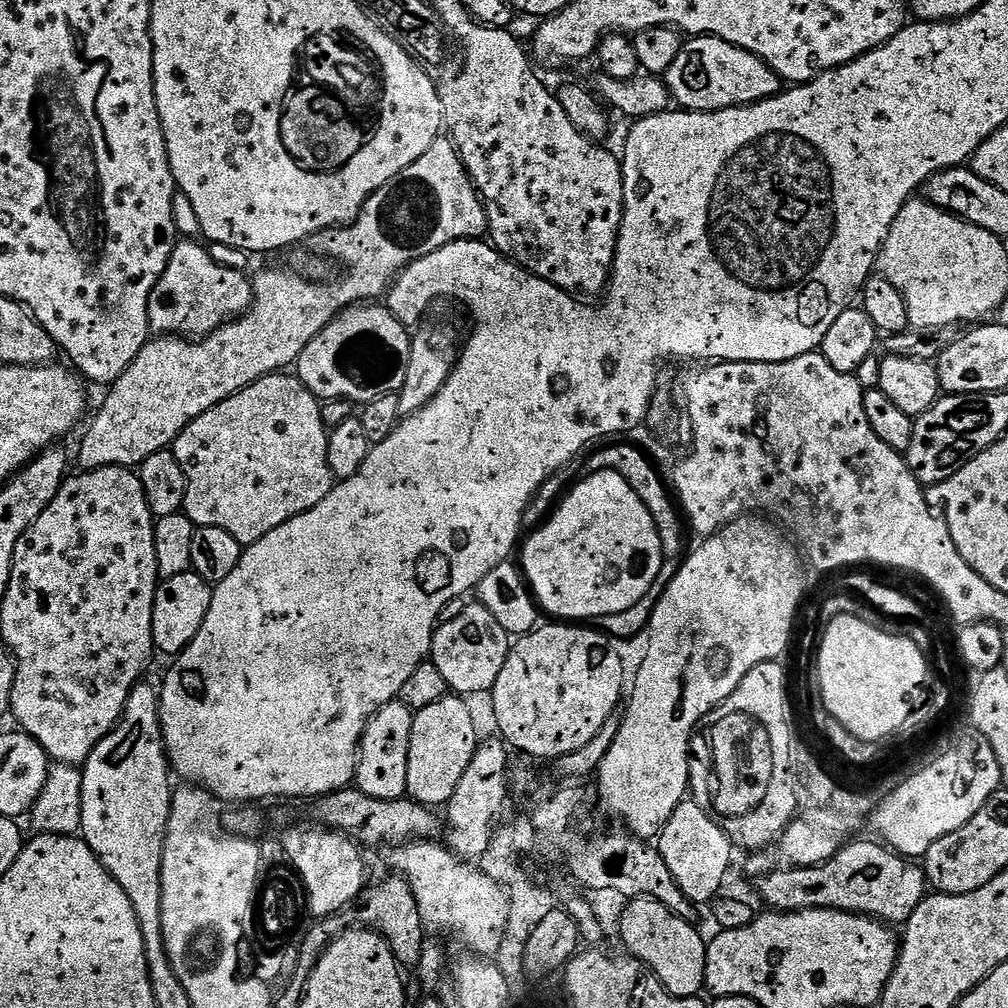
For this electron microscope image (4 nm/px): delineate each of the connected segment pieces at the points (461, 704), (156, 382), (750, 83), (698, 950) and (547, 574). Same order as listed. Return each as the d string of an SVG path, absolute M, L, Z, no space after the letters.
M449 694L434 702L434 706L426 706L413 715L406 782L407 795L416 803L444 806L458 790L458 782L462 782L462 774L466 774L466 766L470 766L478 747L476 720L468 704L467 699Z
M448 138L436 140L402 174L391 180L385 188L375 192L364 204L360 216L350 226L330 228L314 237L314 245L324 256L341 260L348 273L341 280L329 284L315 284L296 272L284 268L268 268L252 280L254 299L252 307L235 322L217 328L203 339L188 339L180 334L164 334L149 339L132 365L122 374L122 378L107 389L108 397L100 408L100 413L92 420L92 429L80 444L80 468L130 468L135 469L150 454L171 449L177 438L190 422L194 422L206 410L218 406L243 388L249 388L255 380L271 376L281 370L288 370L306 350L306 346L329 322L335 320L347 308L365 302L376 302L384 291L408 265L426 254L434 254L447 244L456 240L475 240L488 231L488 212L471 176L460 161L460 153L453 141Z
M717 36L691 37L668 67L666 83L673 101L689 112L717 112L739 104L756 104L782 88L780 75L765 60Z
M647 898L629 899L621 922L622 944L640 960L653 976L663 982L672 996L700 996L705 987L704 971L708 957L706 940L696 933L693 925L678 918L666 906Z
M614 468L579 481L559 501L552 515L529 536L532 537L528 541L525 539L522 544L522 571L528 586L532 589L537 605L547 615L548 612L552 615L549 617L564 622L596 622L601 616L622 614L622 610L630 610L634 602L642 602L642 598L646 598L646 594L657 587L656 579L661 579L664 570L658 526L650 510L646 510L642 498L638 498L630 482L626 482L624 473Z

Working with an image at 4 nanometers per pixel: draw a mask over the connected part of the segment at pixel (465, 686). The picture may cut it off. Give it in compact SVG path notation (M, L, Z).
M469 602L458 618L450 618L437 627L432 636L430 662L438 666L453 693L472 698L475 692L491 693L494 682L498 682L498 674L502 674L502 666L506 666L509 647L508 632L498 626L494 614L478 602Z

